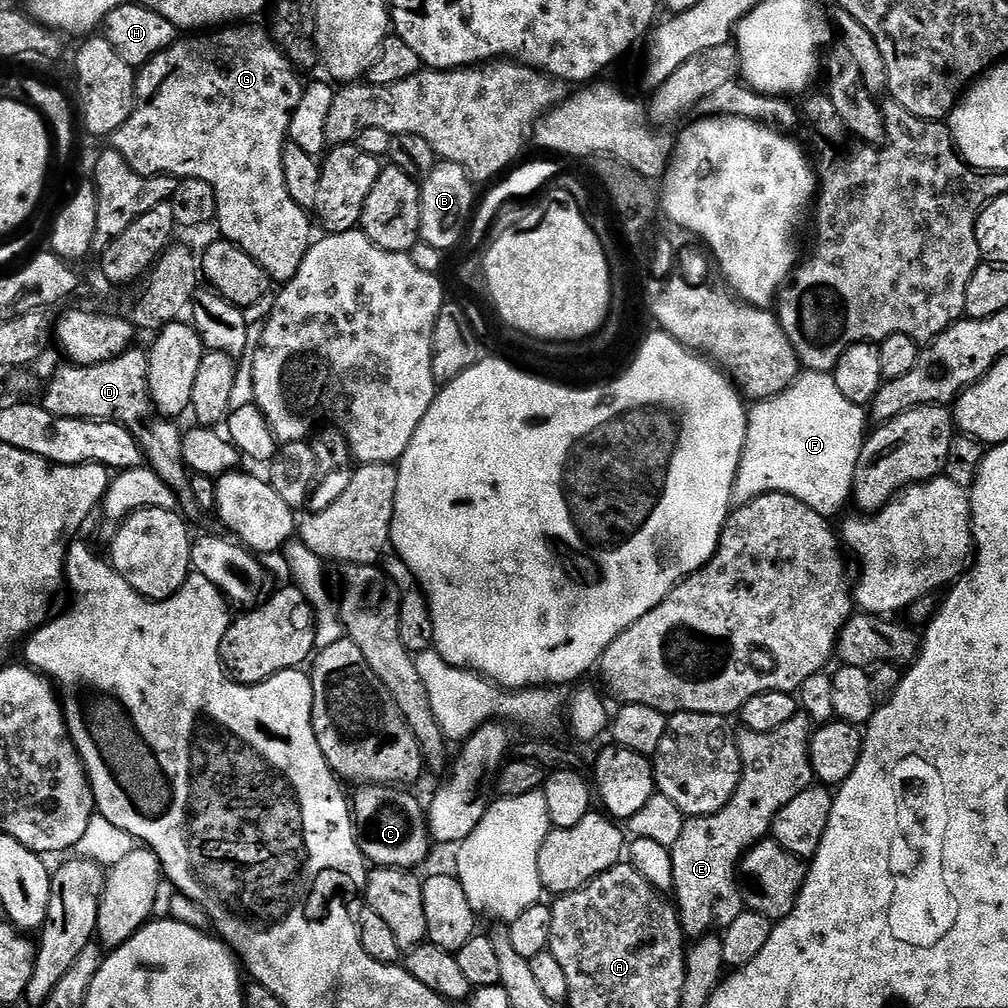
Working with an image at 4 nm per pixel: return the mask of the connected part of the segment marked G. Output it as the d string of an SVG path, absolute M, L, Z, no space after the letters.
M224 26L219 30L209 31L207 34L192 34L189 40L184 40L184 38L177 39L176 43L172 44L166 50L162 50L155 56L155 58L150 61L149 64L144 65L143 68L139 69L137 78L136 78L136 101L134 102L134 106L132 107L132 113L130 114L130 118L128 121L121 126L116 132L112 133L110 137L111 147L119 154L121 158L129 164L134 171L140 176L162 176L169 175L173 178L179 178L180 180L201 180L202 182L209 185L212 188L213 194L216 196L216 210L214 213L214 224L217 224L220 227L219 235L223 237L223 239L228 240L231 244L236 244L237 247L241 249L241 251L245 252L253 259L258 266L262 268L262 270L267 274L269 281L276 282L276 280L280 280L279 282L287 282L294 278L294 274L298 274L298 266L302 266L302 258L306 258L306 254L308 253L310 245L313 243L314 235L312 236L312 224L313 221L310 219L308 221L308 216L304 213L305 209L301 207L301 205L296 204L290 198L290 194L287 193L286 190L286 182L283 180L283 150L286 141L288 140L288 126L290 124L290 118L294 114L294 110L298 106L298 102L300 101L300 94L302 91L302 83L300 84L300 80L296 75L298 75L297 69L294 67L291 60L288 59L287 56L284 55L283 52L280 51L280 45L276 43L275 40L272 39L271 35L267 31L259 32L256 28L240 28L244 26Z

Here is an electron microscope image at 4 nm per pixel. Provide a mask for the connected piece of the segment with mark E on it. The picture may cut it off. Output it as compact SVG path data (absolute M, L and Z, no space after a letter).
M797 714L794 718L790 718L790 722L786 722L786 726L778 726L778 730L770 730L769 732L741 731L741 736L738 736L738 747L740 750L742 771L735 794L732 795L726 807L715 812L713 816L693 816L685 819L684 825L682 826L682 834L678 834L678 842L674 842L674 846L670 850L672 854L672 888L674 889L674 893L676 892L677 901L675 900L675 903L678 905L678 915L681 921L688 923L689 920L692 924L708 924L711 920L720 919L721 922L724 922L729 919L730 913L733 911L731 908L735 904L738 904L738 869L744 855L755 844L759 844L761 840L765 839L771 833L772 819L776 817L778 810L782 810L782 806L786 806L786 802L791 802L793 798L798 798L798 794L802 794L802 790L806 790L813 783L812 762L808 758L808 745L811 741L813 731L814 725L812 721L803 714Z

